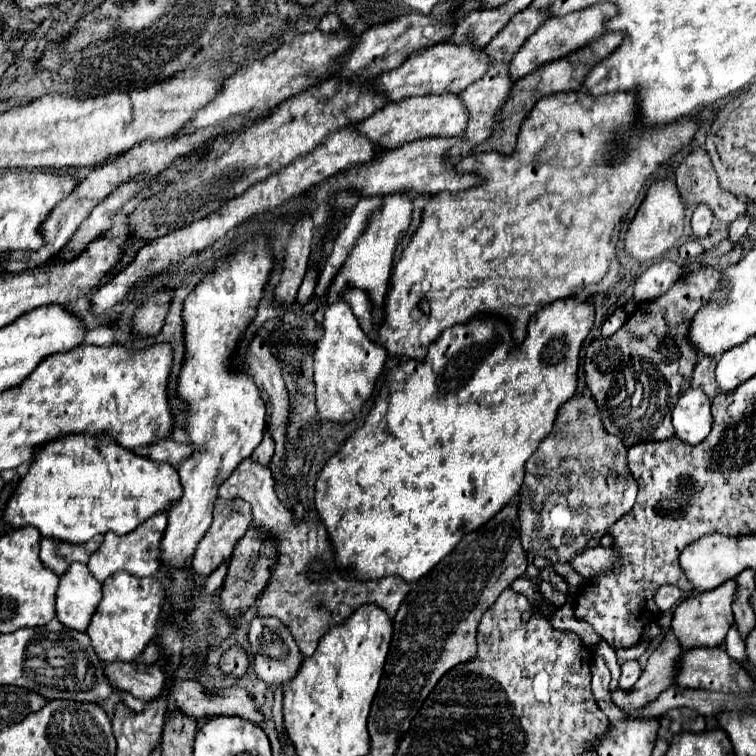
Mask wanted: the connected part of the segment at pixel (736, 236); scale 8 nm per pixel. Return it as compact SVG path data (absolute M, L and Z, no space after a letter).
M738 218L738 222L730 226L730 242L732 244L736 244L746 234L748 224L750 224L750 218Z

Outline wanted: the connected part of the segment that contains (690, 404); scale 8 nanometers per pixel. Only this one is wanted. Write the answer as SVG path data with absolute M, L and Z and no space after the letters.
M688 388L672 410L676 436L686 444L700 444L710 434L710 400L702 388Z

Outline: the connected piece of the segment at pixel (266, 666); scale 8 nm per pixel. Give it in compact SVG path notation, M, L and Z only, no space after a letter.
M254 618L250 624L248 640L254 656L254 672L260 680L272 686L284 686L294 678L294 672L298 672L300 668L302 654L298 652L298 646L290 636L290 630L278 618Z

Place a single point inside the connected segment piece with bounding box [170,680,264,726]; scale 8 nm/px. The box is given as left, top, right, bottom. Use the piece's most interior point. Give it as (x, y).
(193, 700)

